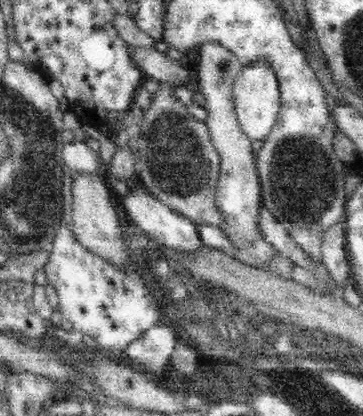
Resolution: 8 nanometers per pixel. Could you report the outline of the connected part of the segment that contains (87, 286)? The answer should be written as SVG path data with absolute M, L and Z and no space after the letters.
M64 160L61 161L61 177L64 177L61 190L63 212L50 246L52 252L49 262L44 266L48 284L55 289L59 297L58 311L62 317L70 321L75 329L95 338L106 353L116 354L154 326L157 308L149 290L140 285L140 273L135 276L135 281L130 281L128 277L115 272L115 269L103 260L87 254L87 251L75 241L69 228L72 220L75 179L73 171Z

